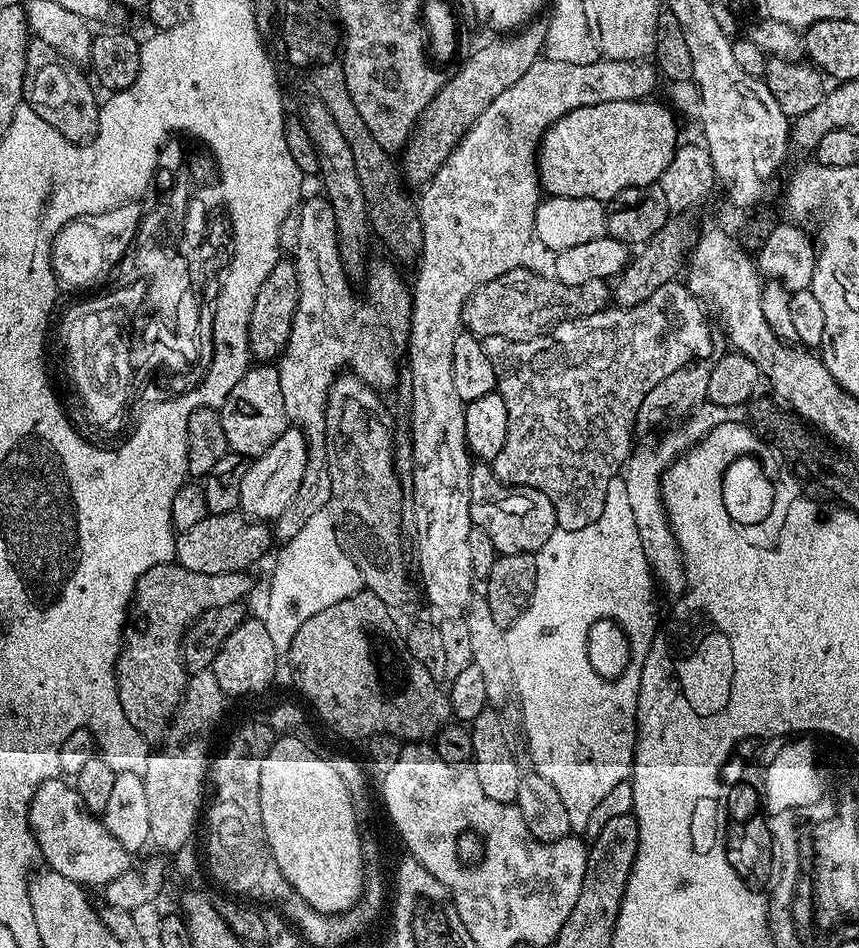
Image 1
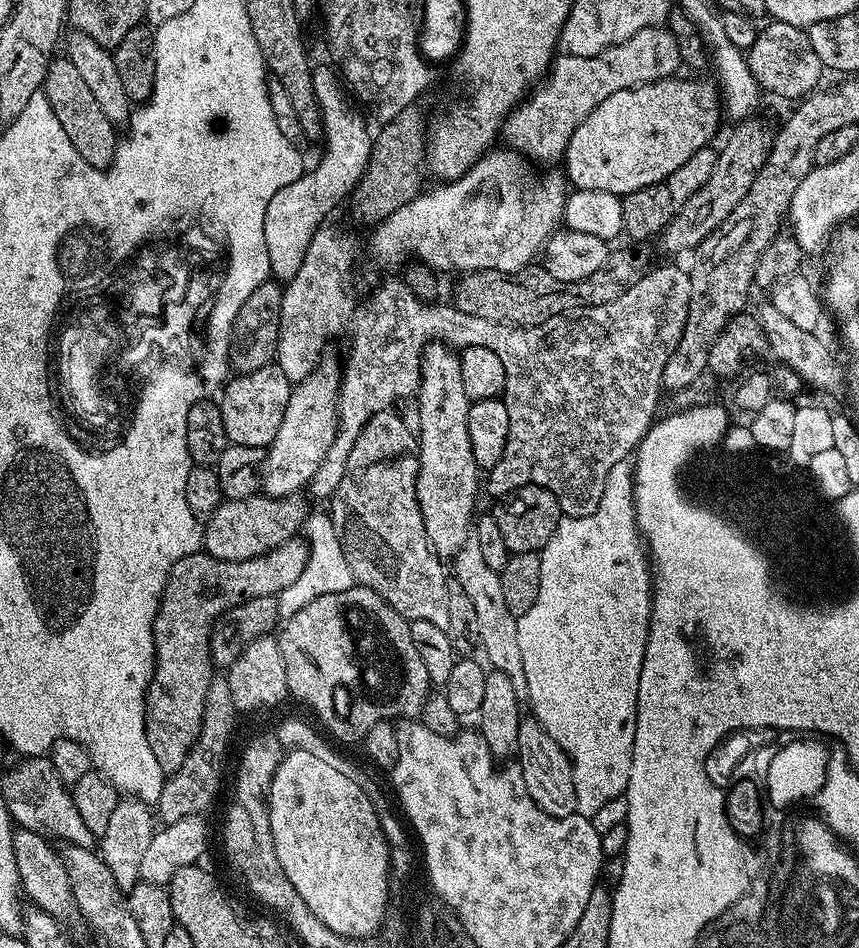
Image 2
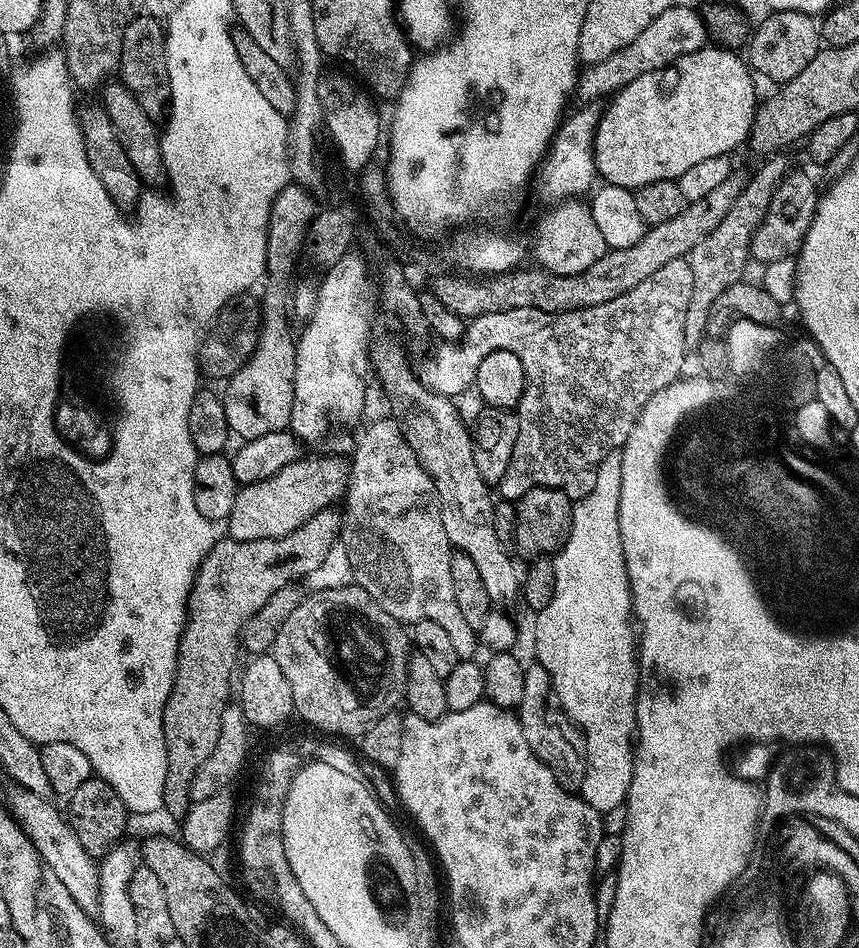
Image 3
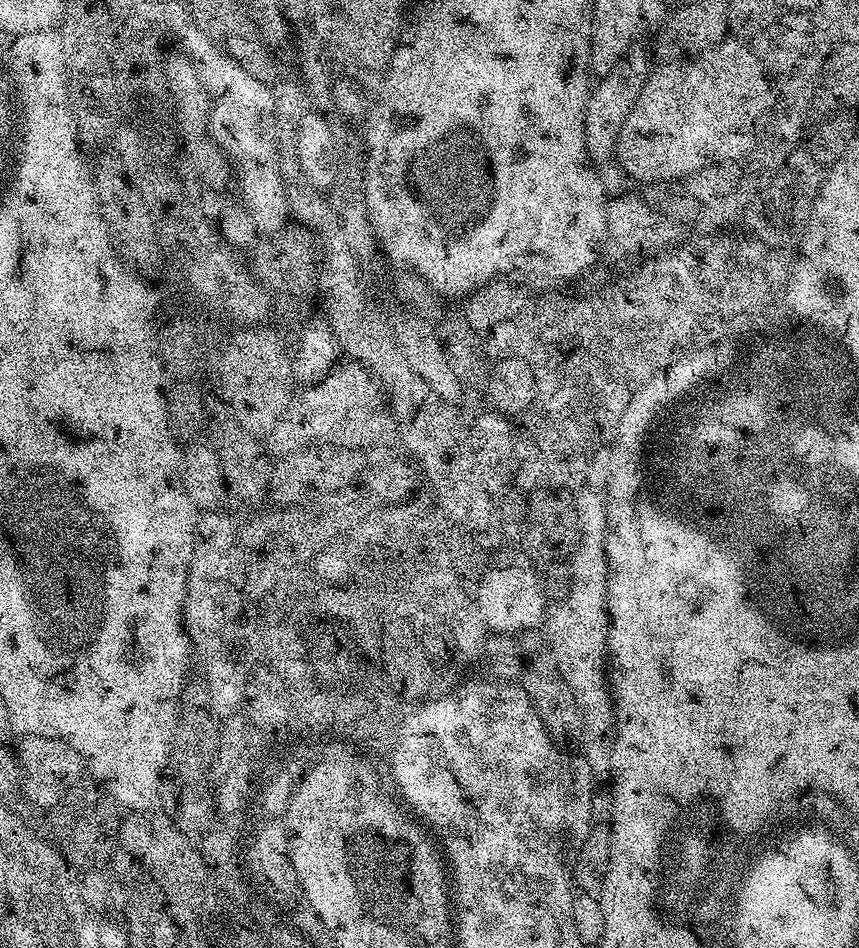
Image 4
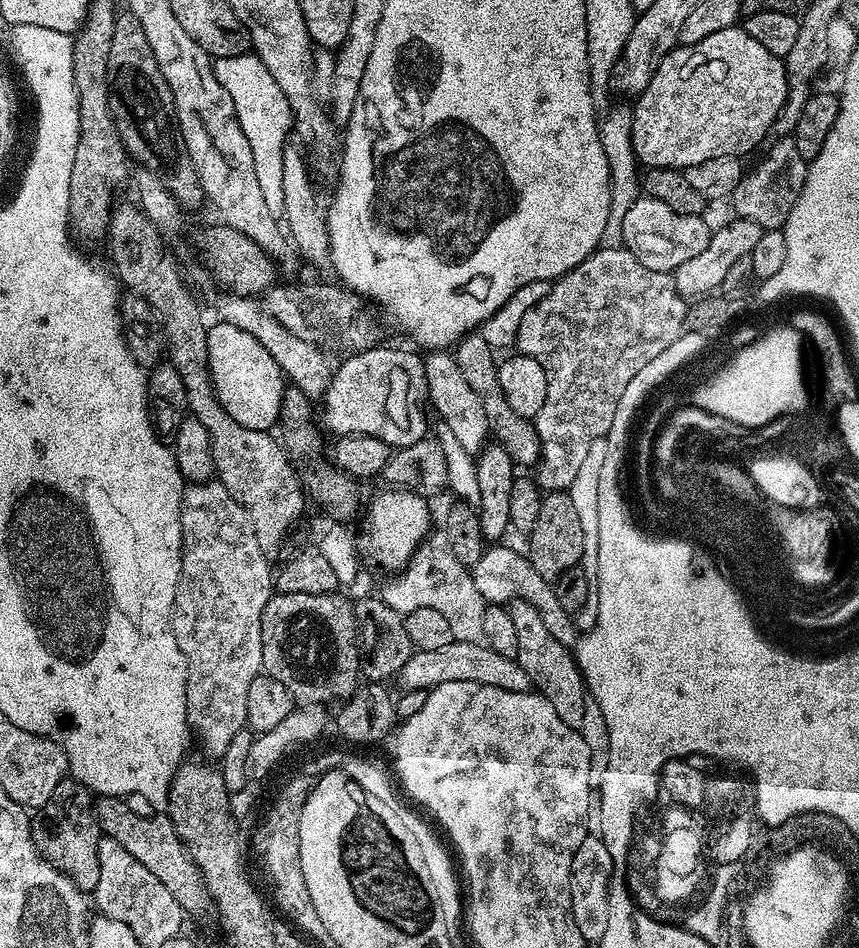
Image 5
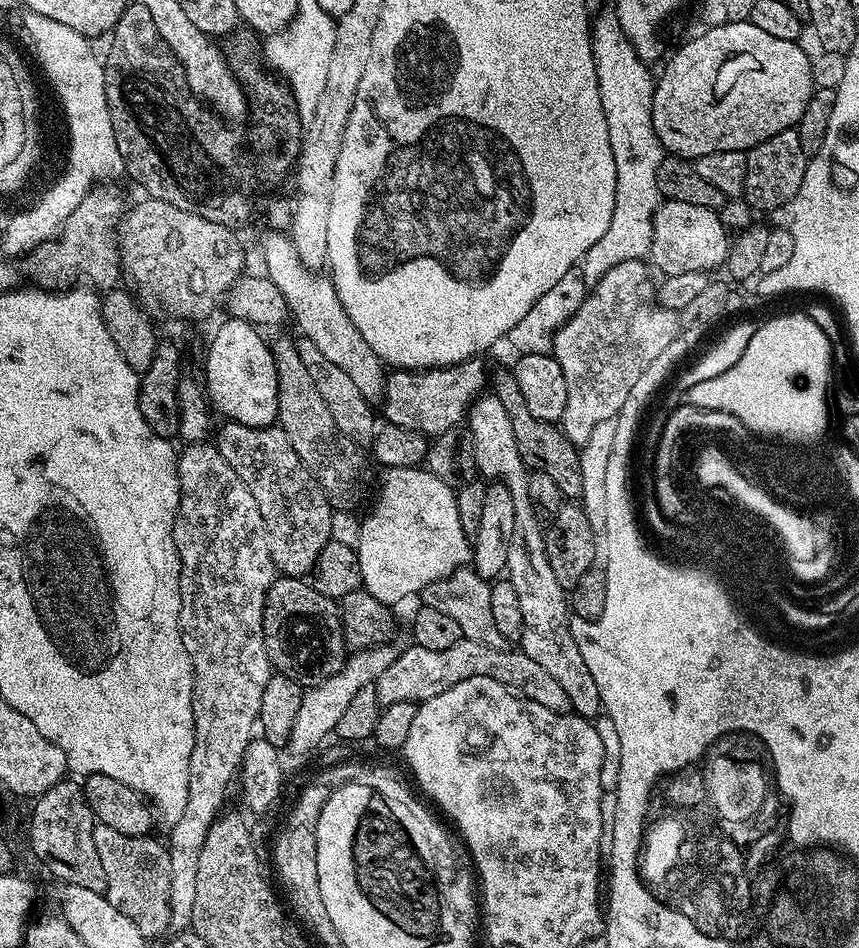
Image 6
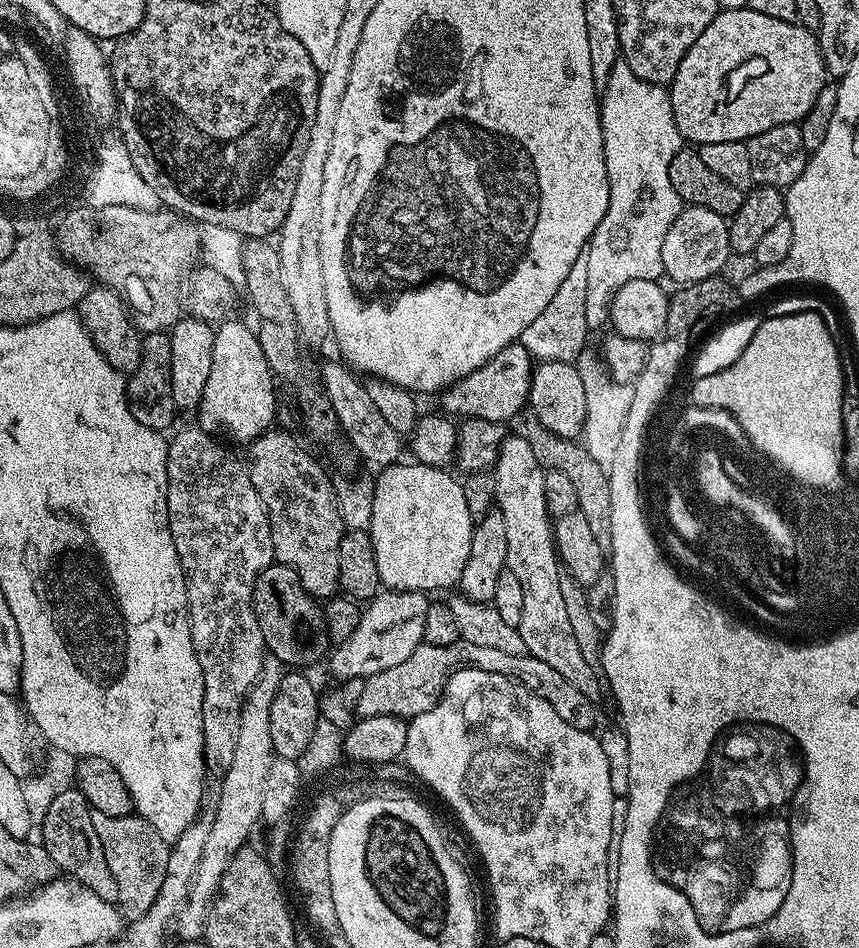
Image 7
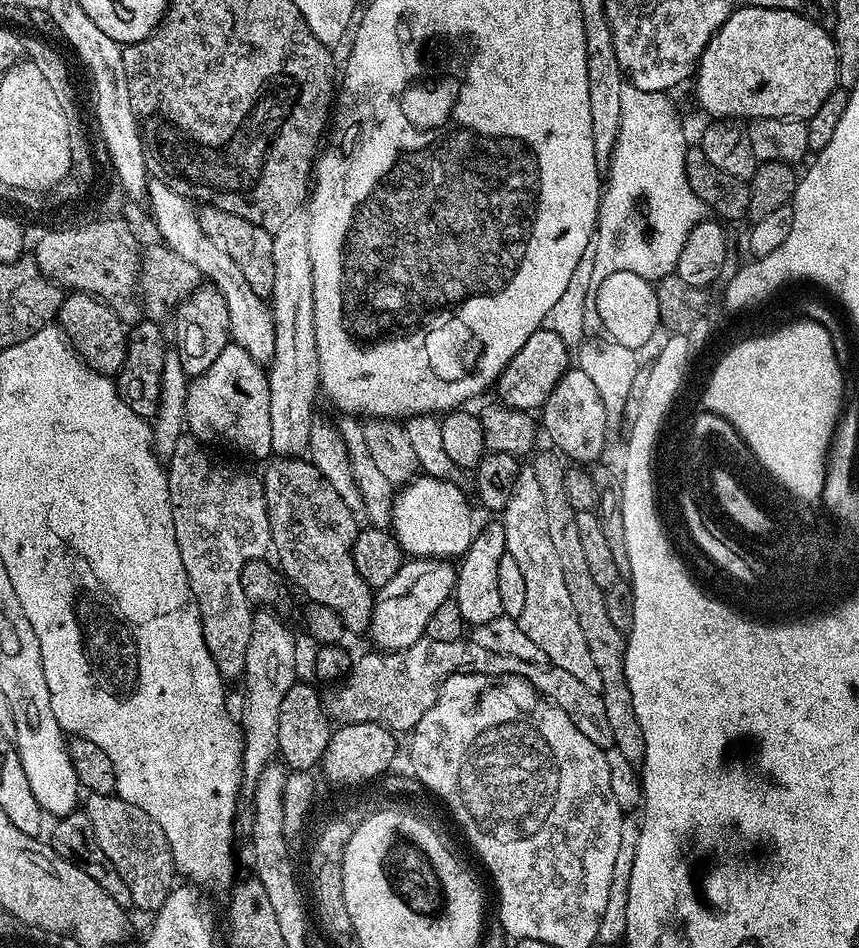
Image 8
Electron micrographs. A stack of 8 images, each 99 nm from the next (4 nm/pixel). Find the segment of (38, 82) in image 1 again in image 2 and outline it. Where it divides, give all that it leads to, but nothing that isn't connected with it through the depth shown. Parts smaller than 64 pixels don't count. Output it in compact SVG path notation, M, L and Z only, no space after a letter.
M67 58L53 59L48 65L42 91L44 97L50 102L54 114L58 114L66 134L72 139L72 145L84 154L85 160L95 164L97 168L107 169L116 156L118 128L110 118L102 114L102 106L98 106L82 74L78 74L78 69L74 67L74 62L70 62Z

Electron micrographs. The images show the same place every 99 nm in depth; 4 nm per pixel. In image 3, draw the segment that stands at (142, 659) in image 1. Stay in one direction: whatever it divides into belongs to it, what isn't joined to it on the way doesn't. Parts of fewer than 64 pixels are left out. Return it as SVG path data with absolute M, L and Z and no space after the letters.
M325 510L314 514L314 518L310 518L306 522L302 522L302 526L298 526L296 530L279 536L278 538L270 538L269 540L233 540L231 538L217 539L216 545L206 554L206 558L200 563L199 568L196 569L196 576L193 578L192 589L188 594L188 609L187 619L184 621L184 632L180 636L180 649L176 655L176 677L172 683L172 693L168 696L168 701L164 707L164 745L166 746L166 786L164 787L164 808L167 811L183 813L187 809L189 802L186 801L184 795L192 791L192 779L198 775L198 769L201 763L207 760L211 751L214 750L215 744L218 742L220 727L216 725L216 710L221 710L221 699L230 694L230 687L228 687L228 679L232 676L232 667L236 664L236 635L240 632L240 627L261 611L261 607L267 603L269 598L275 594L276 591L283 588L295 585L295 580L303 581L314 570L318 570L318 566L326 558L326 554L334 546L334 541L340 535L341 517L335 516L335 511Z

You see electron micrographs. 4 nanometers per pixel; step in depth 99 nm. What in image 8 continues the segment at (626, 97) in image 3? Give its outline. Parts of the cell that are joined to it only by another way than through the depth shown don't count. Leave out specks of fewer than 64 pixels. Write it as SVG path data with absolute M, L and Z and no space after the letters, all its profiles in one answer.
M751 6L737 7L730 14L730 18L726 18L726 22L722 22L722 26L716 31L714 38L710 38L706 50L700 56L700 63L696 66L694 85L696 84L696 100L700 103L701 110L706 115L712 116L708 118L716 122L751 122L753 120L769 120L770 118L794 118L795 120L808 121L814 114L814 110L818 110L818 106L822 106L822 102L826 102L826 98L830 98L830 94L837 91L840 79L836 42L833 33L829 29L827 32L823 28L824 26L823 23L817 22L800 12L766 10L765 8Z

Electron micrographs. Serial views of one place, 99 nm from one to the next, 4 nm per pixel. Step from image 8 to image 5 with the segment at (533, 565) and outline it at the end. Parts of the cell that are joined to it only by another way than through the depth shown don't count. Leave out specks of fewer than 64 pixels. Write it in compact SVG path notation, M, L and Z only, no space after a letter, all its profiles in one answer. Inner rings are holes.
M432 350L424 356L424 383L430 402L444 419L443 423L458 438L466 453L477 457L484 451L490 440L490 429L479 394L470 388L466 376L459 369L455 355L448 350ZM517 599L510 608L514 618L514 627L518 634L518 654L515 659L526 670L529 681L534 685L535 691L545 696L554 706L558 718L566 722L566 726L577 730L582 726L582 718L586 718L586 706L589 703L589 694L584 686L584 676L576 665L576 657L566 646L558 642L547 629L543 616L534 605L527 601Z

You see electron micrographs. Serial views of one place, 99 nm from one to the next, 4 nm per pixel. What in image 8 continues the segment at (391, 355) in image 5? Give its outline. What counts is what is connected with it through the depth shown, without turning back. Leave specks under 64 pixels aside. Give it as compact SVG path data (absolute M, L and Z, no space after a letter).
M541 330L526 338L526 346L510 358L506 370L497 378L494 392L497 392L499 403L506 408L517 408L520 412L531 413L532 408L543 409L546 398L554 390L562 374L570 367L570 348L564 344L558 334Z

